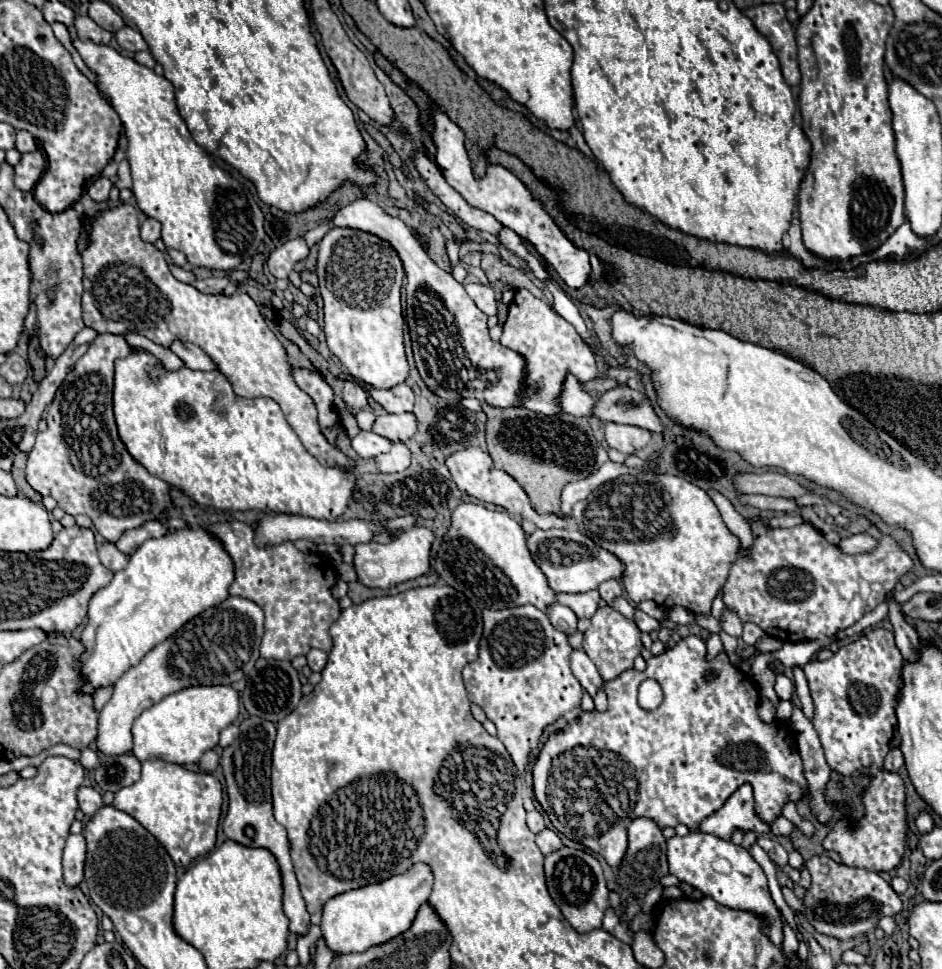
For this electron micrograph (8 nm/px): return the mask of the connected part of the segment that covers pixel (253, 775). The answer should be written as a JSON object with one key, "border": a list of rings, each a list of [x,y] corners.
{"border":[[[251,716],[241,722],[239,738],[223,748],[221,768],[225,774],[227,794],[229,794],[229,810],[223,820],[223,832],[229,840],[249,846],[249,848],[265,848],[269,850],[279,864],[281,880],[283,880],[283,912],[289,918],[289,930],[293,934],[305,934],[311,926],[309,912],[305,910],[305,902],[299,892],[299,884],[293,872],[293,864],[289,858],[289,840],[285,828],[273,816],[271,804],[271,752],[275,742],[275,724],[257,716]]]}

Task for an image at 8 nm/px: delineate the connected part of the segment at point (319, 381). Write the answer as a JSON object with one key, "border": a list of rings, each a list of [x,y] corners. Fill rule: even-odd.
{"border":[[[293,368],[293,378],[315,400],[317,410],[319,410],[319,422],[323,424],[327,436],[333,440],[337,436],[337,432],[333,432],[333,424],[339,422],[339,416],[333,408],[333,390],[331,390],[331,386],[323,380],[323,376],[319,372],[313,372],[313,370]]]}

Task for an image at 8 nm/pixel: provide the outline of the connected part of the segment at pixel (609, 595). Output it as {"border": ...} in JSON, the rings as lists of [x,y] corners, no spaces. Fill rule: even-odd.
{"border":[[[605,580],[603,584],[599,584],[599,594],[601,594],[601,598],[607,602],[607,604],[611,604],[617,596],[621,596],[623,594],[623,590],[621,590],[621,584],[617,582],[617,580]]]}

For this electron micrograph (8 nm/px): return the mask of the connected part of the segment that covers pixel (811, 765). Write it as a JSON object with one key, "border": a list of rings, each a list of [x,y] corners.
{"border":[[[793,706],[793,714],[791,720],[795,724],[795,738],[797,738],[797,750],[801,754],[803,760],[803,768],[805,768],[805,778],[809,782],[809,798],[811,798],[811,806],[819,818],[819,822],[829,822],[831,820],[831,806],[825,802],[823,790],[825,784],[829,780],[831,768],[825,762],[823,756],[823,748],[821,742],[817,738],[817,732],[813,728],[813,724],[803,716],[799,706]]]}

